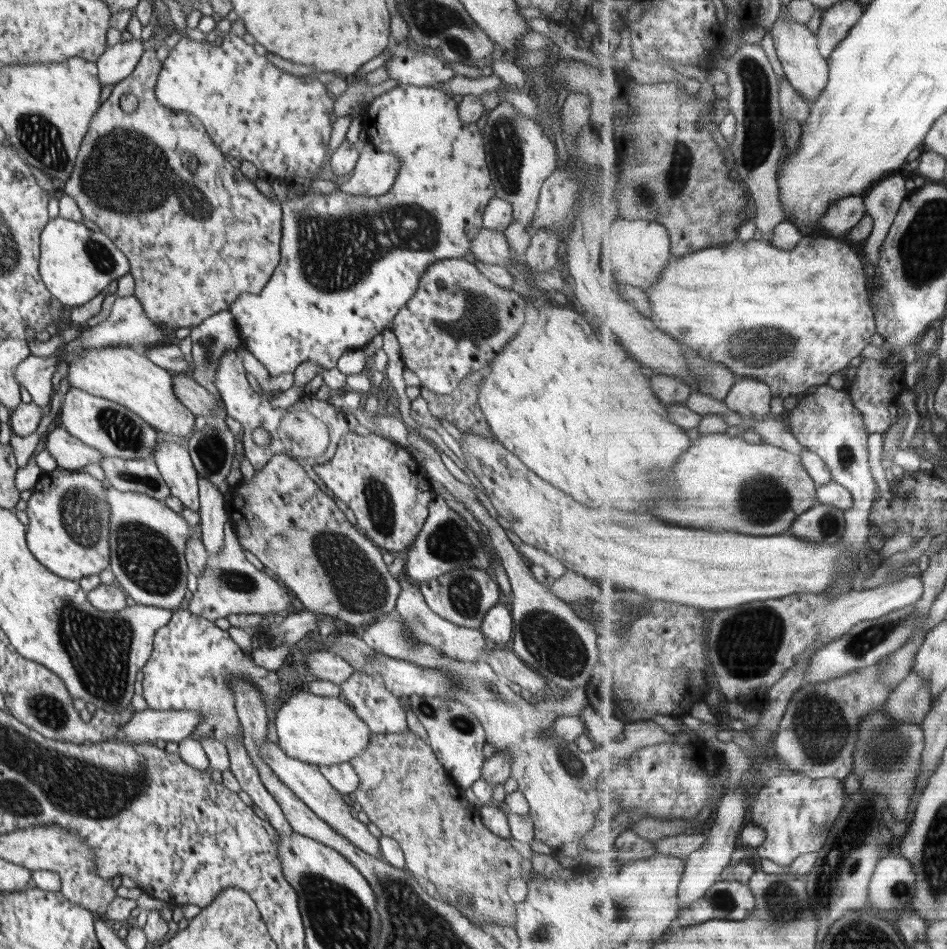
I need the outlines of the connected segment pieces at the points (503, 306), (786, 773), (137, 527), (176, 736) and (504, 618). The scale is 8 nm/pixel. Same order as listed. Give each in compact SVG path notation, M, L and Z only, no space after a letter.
M452 258L430 264L420 277L414 296L396 313L391 331L397 336L401 360L420 379L420 386L440 395L448 395L474 372L491 366L505 344L520 332L525 323L525 301L516 290L494 284L474 263Z
M785 765L782 775L769 779L763 790L752 799L754 821L769 830L768 840L757 847L756 854L788 869L801 856L824 849L832 827L847 806L848 795L844 779L816 779Z
M110 486L105 490L105 499L109 502L108 548L110 564L116 577L116 585L131 596L137 604L165 608L171 611L185 607L185 594L188 594L186 574L189 568L186 562L187 537L197 537L199 528L186 523L181 514L166 507L165 503L140 492L122 492Z
M145 709L143 711L136 711L132 715L132 718L123 725L119 726L120 736L117 740L123 740L124 742L135 742L136 744L142 744L147 742L148 744L157 745L156 742L180 742L185 738L191 736L193 730L201 724L201 714L195 712L195 710L154 710Z
M497 604L482 621L480 631L495 645L505 645L513 635L513 618L509 606Z

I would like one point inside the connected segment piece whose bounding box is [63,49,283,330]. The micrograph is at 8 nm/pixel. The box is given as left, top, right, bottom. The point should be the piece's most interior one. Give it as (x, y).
(197, 233)

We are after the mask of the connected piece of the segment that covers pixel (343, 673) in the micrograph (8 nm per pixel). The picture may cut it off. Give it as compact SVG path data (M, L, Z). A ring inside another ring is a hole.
M312 652L306 660L310 672L320 680L330 681L336 685L342 685L348 677L352 677L355 668L344 657L333 652Z

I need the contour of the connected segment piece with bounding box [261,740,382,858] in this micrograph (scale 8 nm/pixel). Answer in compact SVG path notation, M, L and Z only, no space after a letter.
M269 740L261 746L261 755L266 761L266 764L269 764L269 767L276 773L276 776L296 796L299 796L303 800L303 803L309 806L324 822L327 822L336 832L345 836L360 850L367 852L370 856L382 858L379 838L372 835L366 825L352 817L352 811L350 811L350 807L344 802L342 794L320 772L319 765L308 764L297 758L290 758L278 745Z

